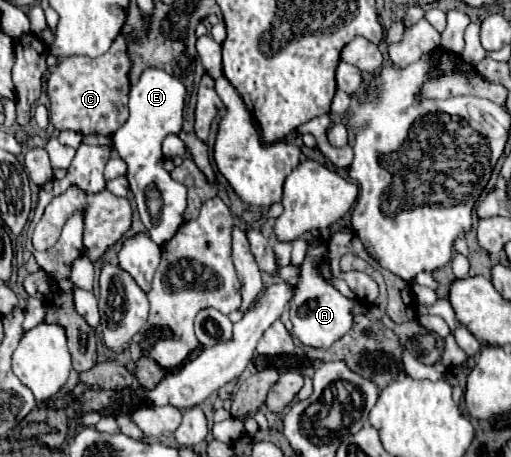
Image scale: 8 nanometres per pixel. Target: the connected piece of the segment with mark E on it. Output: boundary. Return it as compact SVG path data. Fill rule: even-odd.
M146 67L142 71L138 83L132 85L132 89L130 89L130 105L128 105L130 117L112 135L116 153L128 165L126 179L136 197L140 219L142 219L144 227L148 229L150 239L156 245L162 245L162 243L166 243L166 239L172 239L176 235L178 227L184 223L188 189L170 177L170 173L164 169L164 157L162 157L164 137L170 133L180 133L180 129L182 129L184 95L186 95L186 87L182 85L182 81L170 77L162 69Z

